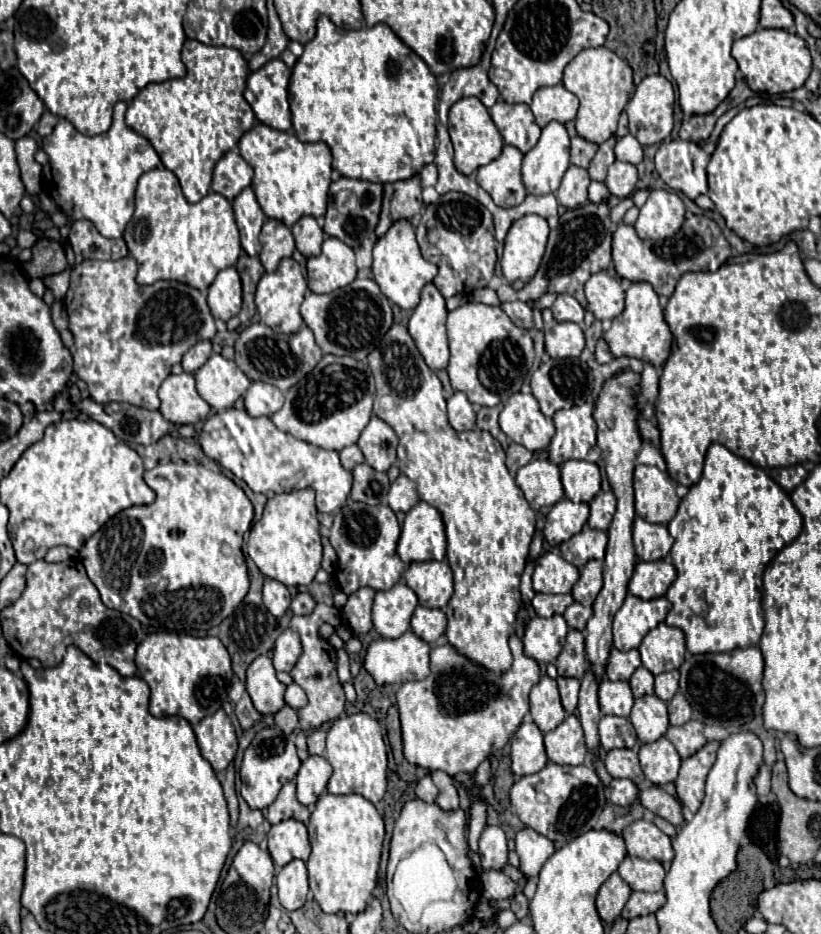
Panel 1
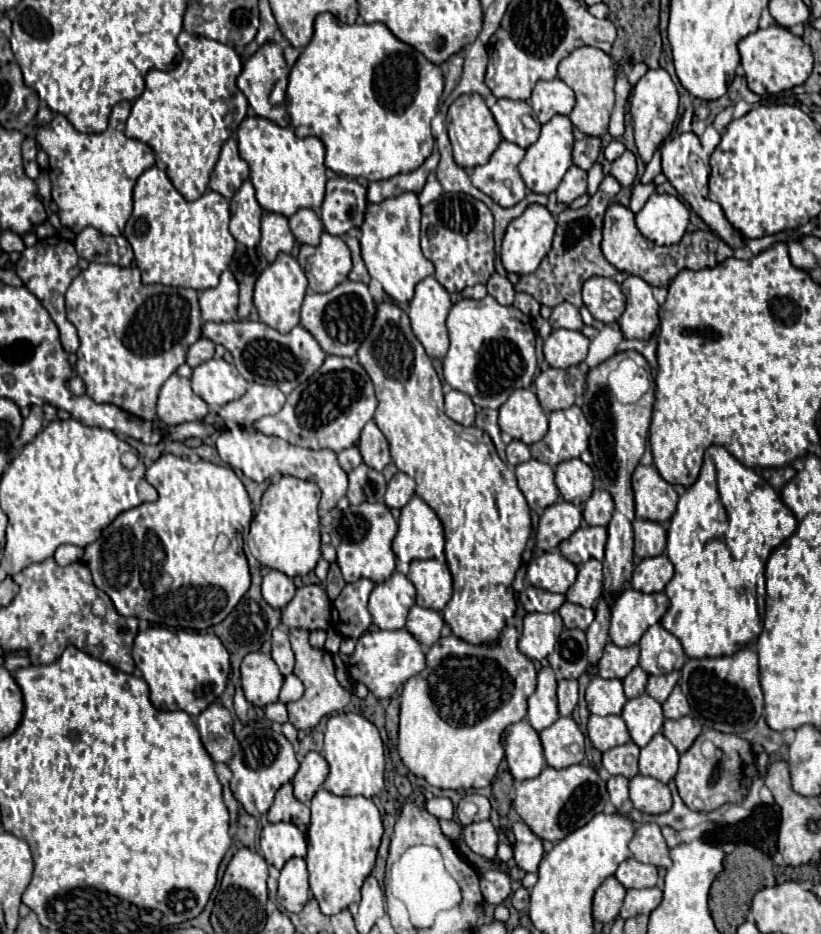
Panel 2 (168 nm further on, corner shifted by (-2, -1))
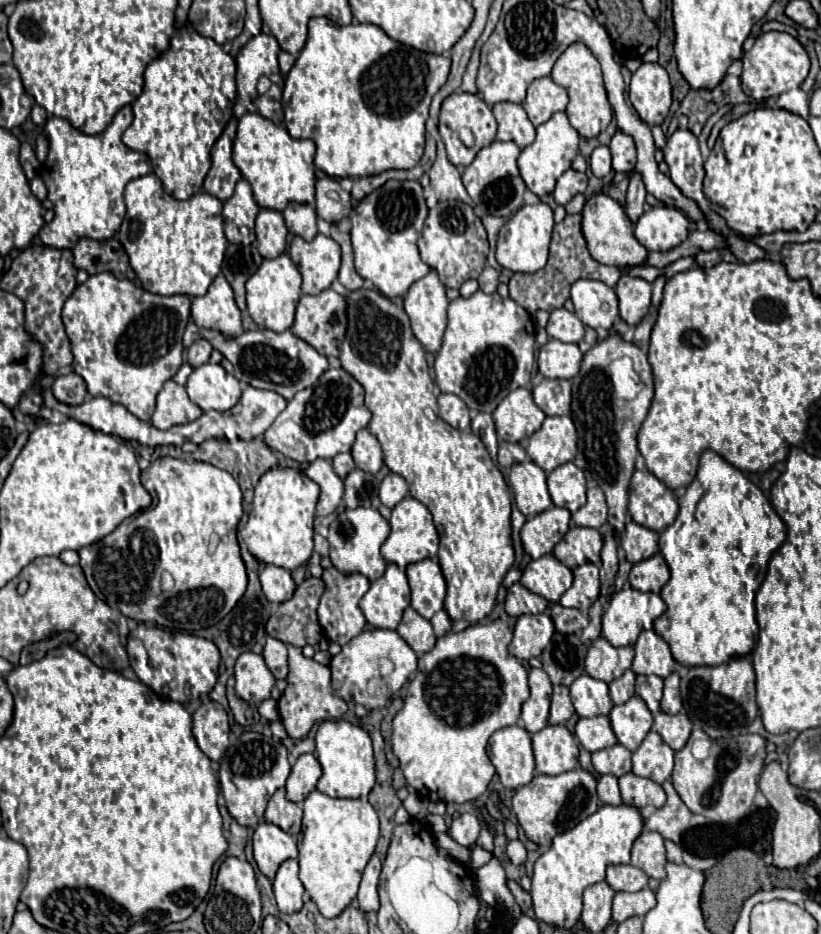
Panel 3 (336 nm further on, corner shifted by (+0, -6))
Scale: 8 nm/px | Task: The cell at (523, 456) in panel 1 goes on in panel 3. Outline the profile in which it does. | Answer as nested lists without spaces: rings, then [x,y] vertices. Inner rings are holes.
[[[501,442],[499,444],[499,456],[497,456],[499,466],[509,468],[509,466],[523,462],[523,460],[527,460],[527,452],[525,452],[523,444],[513,444],[513,442]]]

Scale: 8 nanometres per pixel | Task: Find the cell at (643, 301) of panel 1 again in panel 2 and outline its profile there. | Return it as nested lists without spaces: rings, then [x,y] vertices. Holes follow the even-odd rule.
[[[629,275],[623,285],[627,297],[627,309],[619,317],[619,327],[625,339],[649,339],[659,329],[659,303],[653,297],[653,289],[641,277]]]

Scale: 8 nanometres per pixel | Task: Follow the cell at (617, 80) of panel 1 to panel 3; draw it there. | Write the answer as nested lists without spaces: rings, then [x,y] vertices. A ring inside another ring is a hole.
[[[575,42],[571,46],[567,46],[567,50],[557,58],[553,70],[551,70],[551,78],[563,86],[569,94],[569,104],[565,108],[565,114],[571,122],[571,126],[585,138],[595,138],[599,132],[603,132],[611,118],[613,118],[613,110],[609,106],[607,100],[607,92],[603,86],[603,74],[601,74],[601,66],[597,62],[597,58],[591,54],[591,50],[581,44]]]

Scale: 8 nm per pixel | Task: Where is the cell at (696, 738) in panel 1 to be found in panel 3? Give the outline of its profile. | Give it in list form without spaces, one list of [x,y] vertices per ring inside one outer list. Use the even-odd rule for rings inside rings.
[[[659,712],[655,716],[655,724],[653,730],[663,738],[665,744],[669,744],[673,750],[681,750],[685,746],[685,742],[691,736],[691,720],[687,718],[687,714],[679,712],[679,714],[665,714]]]

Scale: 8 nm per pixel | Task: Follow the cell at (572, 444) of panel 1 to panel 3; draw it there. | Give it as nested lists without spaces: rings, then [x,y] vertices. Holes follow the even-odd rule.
[[[569,416],[545,418],[541,428],[527,438],[527,456],[547,474],[571,462],[577,452],[577,432]]]

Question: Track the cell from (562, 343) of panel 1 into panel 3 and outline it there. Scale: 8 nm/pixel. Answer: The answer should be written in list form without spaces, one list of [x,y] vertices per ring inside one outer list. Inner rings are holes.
[[[551,338],[539,350],[539,372],[545,378],[573,378],[579,372],[581,364],[581,350],[577,344],[565,344]]]

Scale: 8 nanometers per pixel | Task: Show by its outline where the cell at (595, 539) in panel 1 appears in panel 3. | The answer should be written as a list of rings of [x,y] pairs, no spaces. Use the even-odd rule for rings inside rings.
[[[571,526],[569,532],[563,536],[563,540],[553,548],[553,554],[567,568],[575,568],[585,562],[599,564],[601,546],[603,546],[603,536],[599,530]]]

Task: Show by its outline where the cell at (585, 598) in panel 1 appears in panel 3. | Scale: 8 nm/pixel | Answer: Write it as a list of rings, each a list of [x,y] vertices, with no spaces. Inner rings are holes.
[[[583,564],[573,570],[573,586],[561,596],[561,604],[569,608],[577,608],[583,614],[591,608],[591,604],[597,600],[601,590],[599,582],[599,568],[595,564]]]

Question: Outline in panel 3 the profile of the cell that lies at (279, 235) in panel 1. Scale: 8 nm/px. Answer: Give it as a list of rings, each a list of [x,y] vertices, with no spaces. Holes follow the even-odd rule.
[[[261,208],[255,220],[257,250],[263,258],[275,258],[287,248],[287,226],[281,212]]]

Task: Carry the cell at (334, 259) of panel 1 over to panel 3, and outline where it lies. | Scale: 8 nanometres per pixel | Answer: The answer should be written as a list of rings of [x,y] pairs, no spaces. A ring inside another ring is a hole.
[[[317,234],[311,242],[303,240],[301,236],[293,236],[289,244],[289,256],[303,276],[303,294],[319,294],[337,278],[341,248],[329,236]]]

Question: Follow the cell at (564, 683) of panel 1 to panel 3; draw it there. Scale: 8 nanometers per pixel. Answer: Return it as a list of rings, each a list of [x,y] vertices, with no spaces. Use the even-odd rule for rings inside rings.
[[[553,686],[549,724],[565,724],[573,714],[575,714],[575,708],[573,708],[571,698],[569,698],[569,688]]]

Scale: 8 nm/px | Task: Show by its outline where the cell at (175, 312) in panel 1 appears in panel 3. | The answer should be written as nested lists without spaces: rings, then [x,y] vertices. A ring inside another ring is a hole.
[[[109,272],[89,276],[87,282],[77,286],[77,290],[63,306],[63,324],[75,358],[71,368],[85,378],[87,392],[91,396],[103,396],[115,404],[121,404],[133,416],[147,422],[155,412],[155,398],[161,386],[181,368],[181,336],[189,314],[191,302],[187,296],[157,296],[139,288],[131,280],[119,280]]]

